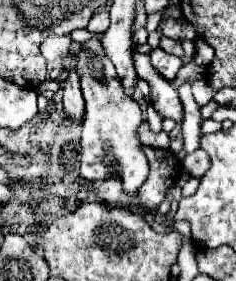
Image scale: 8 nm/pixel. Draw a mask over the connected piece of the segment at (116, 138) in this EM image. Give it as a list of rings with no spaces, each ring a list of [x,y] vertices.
[[[97,39],[83,43],[83,51],[75,57],[75,71],[81,77],[81,91],[85,97],[79,175],[87,181],[103,181],[111,175],[119,175],[123,191],[133,195],[149,175],[149,161],[137,133],[143,123],[141,107],[131,95],[127,95],[121,79],[113,71],[113,63],[109,63],[109,57],[101,51]]]

